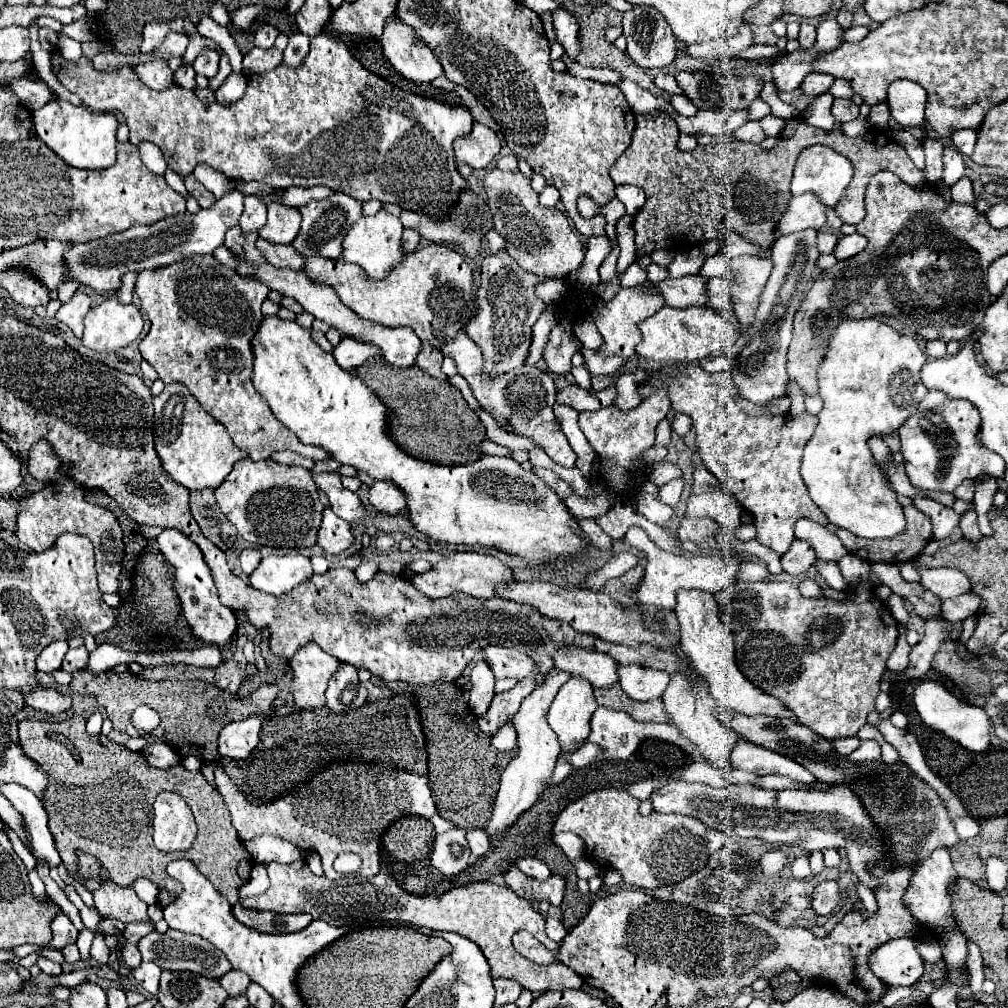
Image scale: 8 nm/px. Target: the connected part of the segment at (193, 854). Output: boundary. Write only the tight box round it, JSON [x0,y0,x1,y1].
[19,714,253,906]

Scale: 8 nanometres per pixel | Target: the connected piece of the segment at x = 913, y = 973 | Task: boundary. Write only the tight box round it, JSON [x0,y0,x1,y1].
[869,938,925,986]

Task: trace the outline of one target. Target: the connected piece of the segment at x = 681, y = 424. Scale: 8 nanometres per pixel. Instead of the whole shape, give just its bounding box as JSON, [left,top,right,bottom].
[671,414,691,436]

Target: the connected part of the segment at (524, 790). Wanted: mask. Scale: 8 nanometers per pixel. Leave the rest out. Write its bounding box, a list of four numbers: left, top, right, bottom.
[485,670,571,838]

